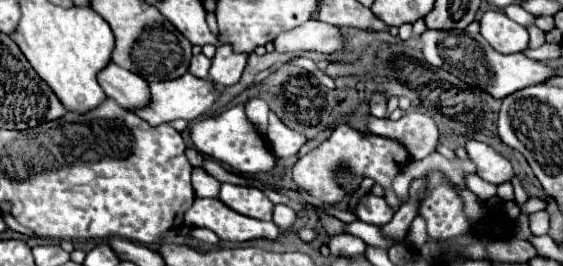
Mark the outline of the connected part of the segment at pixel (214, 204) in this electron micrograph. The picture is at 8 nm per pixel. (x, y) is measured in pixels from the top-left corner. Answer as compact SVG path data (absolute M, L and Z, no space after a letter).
M196 199L192 209L184 215L184 225L206 227L214 231L222 241L244 243L250 239L270 239L276 241L280 231L272 221L248 219L218 199Z

